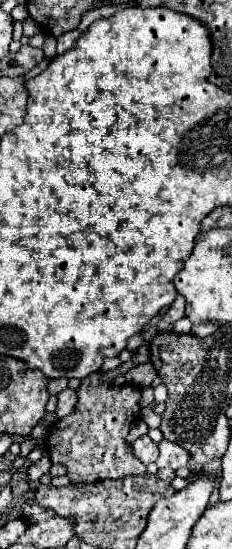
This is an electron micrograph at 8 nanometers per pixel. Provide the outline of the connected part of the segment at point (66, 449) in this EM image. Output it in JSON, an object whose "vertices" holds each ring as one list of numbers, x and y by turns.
{"vertices":[[101,373,89,375,81,387,79,387,79,403,75,411,63,419,59,419,47,433,45,437,45,451,49,453,53,463,61,463,67,469,67,477,71,483,93,483,99,479,121,479,127,475,143,475,145,465,133,455,131,445,127,443,127,433,131,425,139,417,139,399,141,399,141,389,135,385,121,385,121,387,111,387,109,383,101,381]]}

